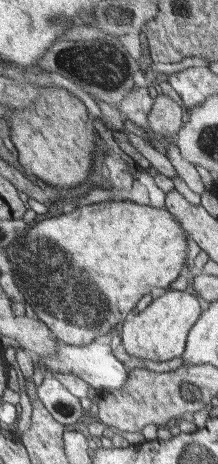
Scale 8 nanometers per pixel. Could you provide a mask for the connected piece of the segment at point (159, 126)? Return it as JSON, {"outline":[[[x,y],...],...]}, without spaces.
{"outline":[[[164,94],[157,95],[149,112],[149,125],[156,134],[177,136],[184,126],[184,106]]]}

